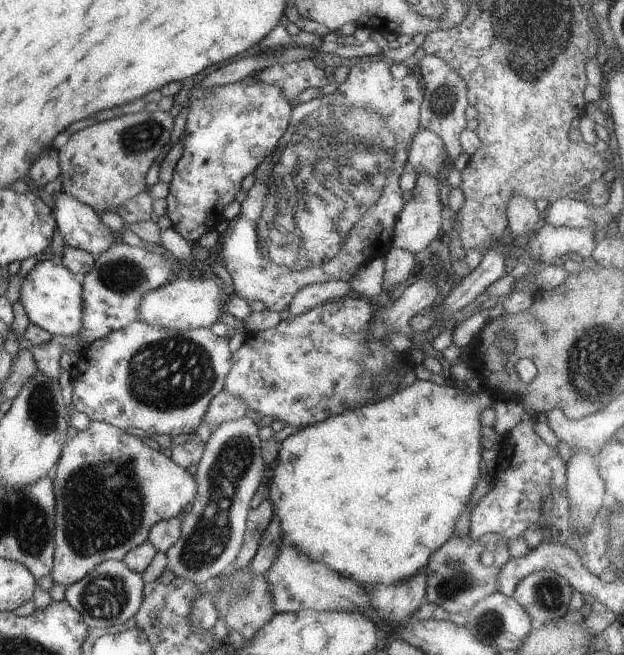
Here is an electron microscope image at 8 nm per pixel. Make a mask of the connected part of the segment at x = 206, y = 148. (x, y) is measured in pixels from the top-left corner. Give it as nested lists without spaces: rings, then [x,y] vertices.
[[[253,77],[240,80],[239,82],[232,82],[232,84],[226,84],[226,86],[214,86],[212,90],[199,90],[197,92],[194,89],[194,93],[191,93],[189,97],[189,104],[187,105],[187,118],[186,126],[184,128],[184,134],[180,138],[183,140],[182,144],[182,158],[178,160],[176,167],[174,168],[173,178],[170,180],[169,188],[170,193],[166,196],[167,216],[172,221],[171,228],[174,228],[186,240],[190,242],[190,245],[197,245],[201,231],[210,231],[216,229],[216,227],[225,220],[224,210],[226,206],[235,200],[236,194],[241,190],[241,181],[257,171],[258,166],[265,161],[271,153],[277,148],[280,138],[287,132],[289,128],[289,119],[294,108],[295,103],[291,102],[282,94],[282,90],[278,86],[271,86],[270,84],[264,84],[264,82],[258,82]]]

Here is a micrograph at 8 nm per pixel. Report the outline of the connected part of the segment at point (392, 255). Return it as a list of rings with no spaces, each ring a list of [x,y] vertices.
[[[391,247],[384,257],[385,272],[383,273],[384,289],[392,288],[394,284],[402,284],[419,270],[421,258],[412,255],[410,252]]]

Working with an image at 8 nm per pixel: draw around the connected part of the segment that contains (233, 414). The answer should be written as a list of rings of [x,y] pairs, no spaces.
[[[222,390],[208,406],[202,422],[207,423],[212,430],[218,428],[224,422],[232,422],[246,417],[246,404],[238,398],[234,398],[232,394],[226,394],[226,390]]]

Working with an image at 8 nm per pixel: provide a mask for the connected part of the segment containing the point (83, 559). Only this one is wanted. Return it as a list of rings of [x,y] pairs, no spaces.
[[[91,421],[90,426],[86,430],[78,431],[76,437],[67,442],[61,452],[61,458],[55,466],[56,474],[53,477],[54,480],[54,495],[56,502],[56,528],[54,537],[54,557],[53,557],[53,568],[52,578],[54,582],[63,584],[65,587],[71,586],[76,582],[79,582],[89,574],[96,566],[102,564],[102,562],[108,560],[122,561],[122,558],[136,548],[141,546],[144,542],[148,541],[149,531],[154,524],[158,522],[175,518],[183,513],[183,510],[188,504],[193,505],[193,501],[198,496],[198,482],[196,482],[195,476],[192,476],[188,469],[181,468],[177,463],[174,463],[171,458],[166,456],[164,450],[157,448],[155,445],[150,444],[149,441],[140,438],[140,436],[133,436],[130,432],[120,430],[120,428],[111,426],[106,422]]]

